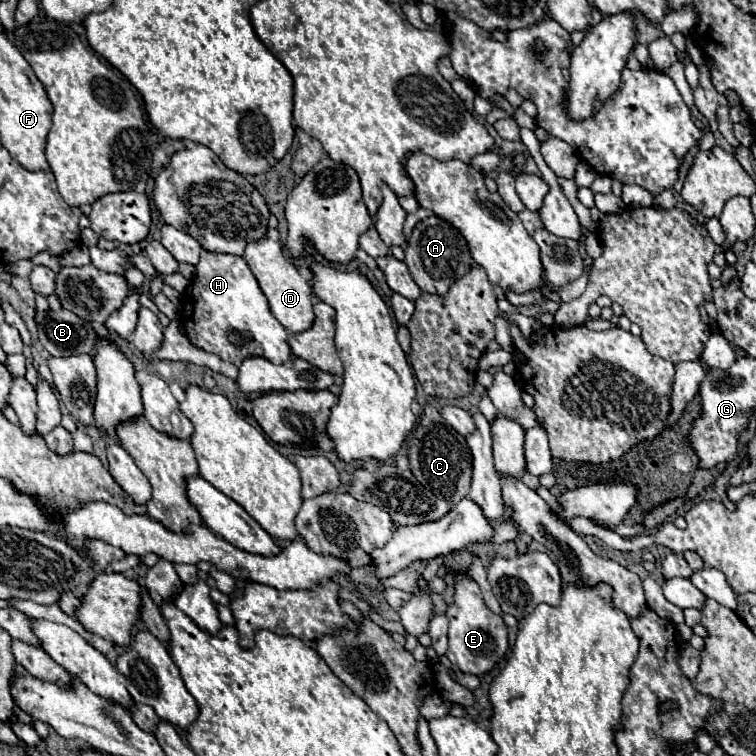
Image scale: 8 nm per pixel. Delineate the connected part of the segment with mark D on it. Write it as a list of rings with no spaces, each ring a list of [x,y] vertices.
[[[270,228],[266,236],[258,242],[250,242],[244,252],[244,260],[248,262],[252,274],[256,276],[262,292],[266,294],[270,302],[272,314],[280,320],[280,324],[288,332],[304,332],[312,326],[314,322],[314,312],[312,312],[312,288],[308,282],[300,276],[300,272],[284,258],[280,240],[278,240],[278,230]]]

